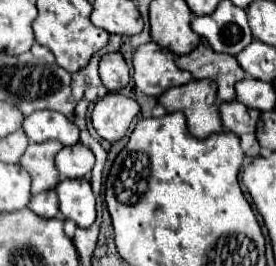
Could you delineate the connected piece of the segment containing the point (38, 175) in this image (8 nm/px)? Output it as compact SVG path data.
M59 141L31 143L21 157L21 167L31 175L31 193L37 195L45 189L55 189L59 173L55 167L55 155L63 149Z

